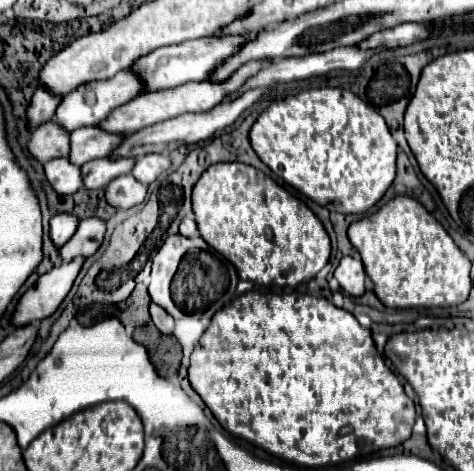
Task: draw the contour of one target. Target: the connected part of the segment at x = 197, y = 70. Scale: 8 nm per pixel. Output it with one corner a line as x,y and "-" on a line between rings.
258,31
248,33
248,35
212,35
212,37
200,37
200,39
194,39
194,41
184,41
184,43
178,43
178,45
160,47
158,51
138,59
132,65
132,69
136,73
140,73
140,77
148,85
146,91
156,91
156,89
164,89
164,87
176,87
176,85
182,85
182,83
188,83
188,81
204,81
208,77
208,71
212,71
212,67
216,67
216,63
220,63
220,59
228,59
228,55
236,55
236,47
240,47
240,43
244,43
244,39
252,39
252,35
256,35
256,33

